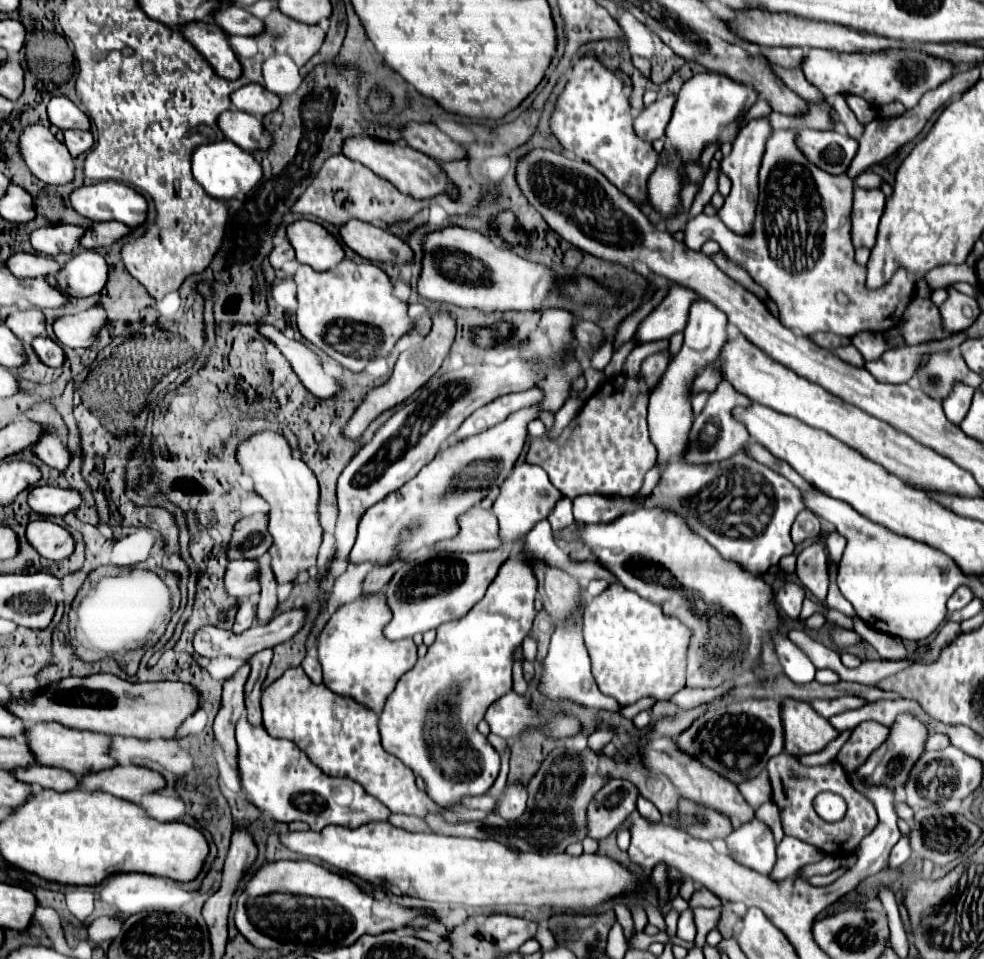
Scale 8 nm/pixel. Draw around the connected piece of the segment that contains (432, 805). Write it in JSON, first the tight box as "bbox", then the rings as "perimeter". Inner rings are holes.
{"bbox":[262,666,496,824],"perimeter":[[[300,666],[286,670],[262,692],[262,712],[264,726],[270,736],[294,742],[324,774],[352,778],[394,814],[408,814],[418,818],[436,814],[450,824],[458,824],[480,820],[494,812],[496,800],[488,794],[466,796],[456,804],[438,806],[426,792],[420,792],[416,788],[412,770],[408,770],[408,766],[404,766],[396,756],[388,754],[382,748],[376,712],[350,696],[346,698],[328,690],[324,684],[314,684]]]}

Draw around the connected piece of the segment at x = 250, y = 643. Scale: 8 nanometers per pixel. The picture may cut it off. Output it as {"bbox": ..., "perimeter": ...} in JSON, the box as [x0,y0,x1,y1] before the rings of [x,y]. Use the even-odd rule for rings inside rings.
{"bbox":[194,606,306,660],"perimeter":[[[296,606],[296,608],[290,608],[282,614],[278,614],[272,622],[268,622],[266,626],[258,626],[254,624],[252,628],[244,630],[244,634],[234,634],[234,632],[228,632],[228,630],[220,630],[220,628],[214,628],[214,626],[204,626],[196,632],[196,638],[194,638],[194,650],[204,656],[204,658],[218,658],[218,656],[232,656],[232,658],[244,658],[248,660],[252,654],[264,650],[264,648],[274,648],[276,644],[282,644],[290,638],[294,638],[300,628],[304,626],[304,620],[306,620],[306,608],[302,606]]]}

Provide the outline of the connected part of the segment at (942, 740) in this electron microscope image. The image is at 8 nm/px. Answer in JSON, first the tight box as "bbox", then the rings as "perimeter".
{"bbox":[926,734,950,750],"perimeter":[[[932,734],[932,736],[928,738],[926,750],[942,750],[942,748],[946,748],[948,744],[950,744],[950,738],[946,738],[944,734]]]}

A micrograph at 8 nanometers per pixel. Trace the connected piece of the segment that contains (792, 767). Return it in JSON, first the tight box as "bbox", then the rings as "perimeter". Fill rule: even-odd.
{"bbox":[768,752,878,858],"perimeter":[[[782,752],[768,762],[768,774],[770,774],[770,784],[772,784],[772,800],[776,802],[776,806],[782,812],[784,834],[816,846],[824,854],[832,854],[832,856],[840,856],[840,858],[854,854],[858,844],[862,842],[862,838],[868,836],[878,824],[876,808],[872,806],[872,802],[864,794],[860,794],[850,784],[848,774],[844,772],[844,768],[836,760],[826,766],[804,768],[804,766],[800,766],[796,756]],[[820,792],[832,792],[832,794],[838,794],[846,800],[848,810],[842,820],[826,822],[816,814],[814,798]]]}

